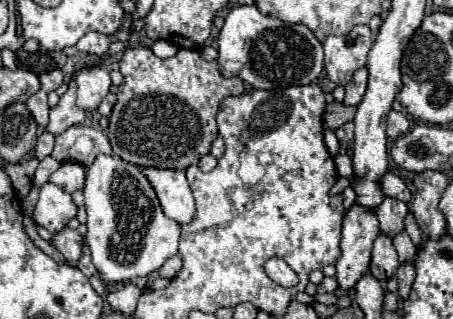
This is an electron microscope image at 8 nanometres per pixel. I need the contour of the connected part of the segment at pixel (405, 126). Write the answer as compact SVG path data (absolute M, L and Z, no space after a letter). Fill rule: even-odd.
M395 110L389 112L389 116L387 116L387 136L391 140L405 134L409 130L409 126L411 126L411 122L401 112L395 112Z

